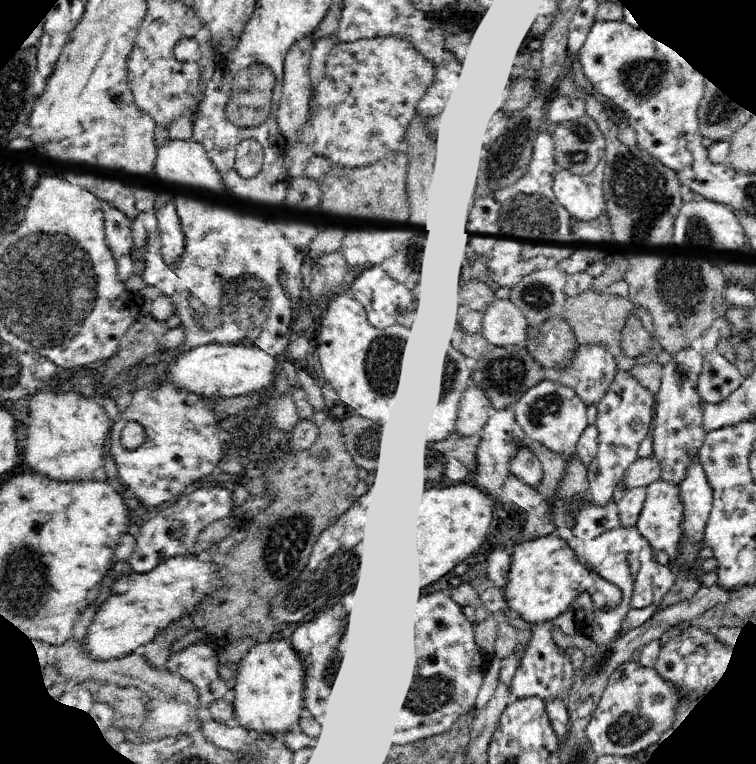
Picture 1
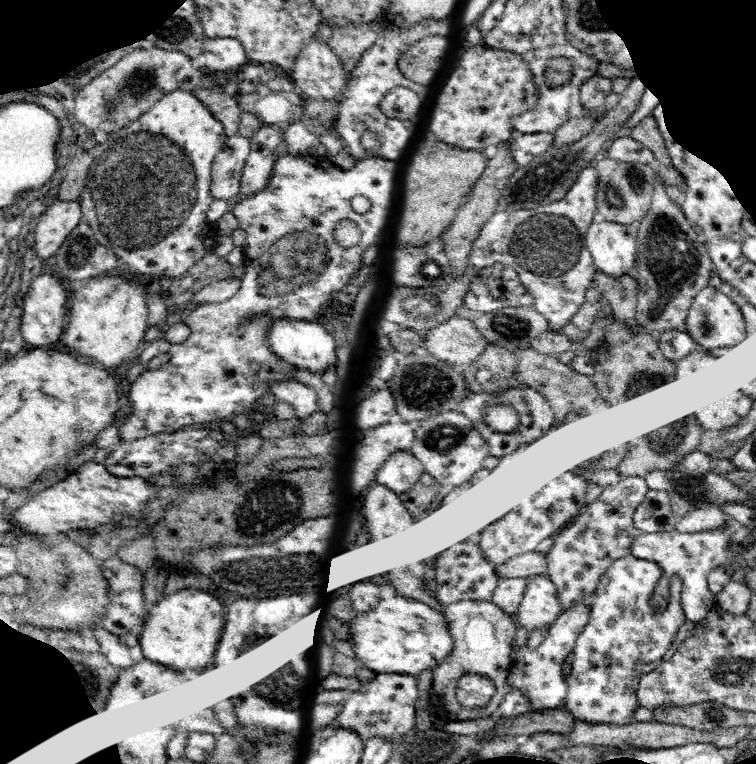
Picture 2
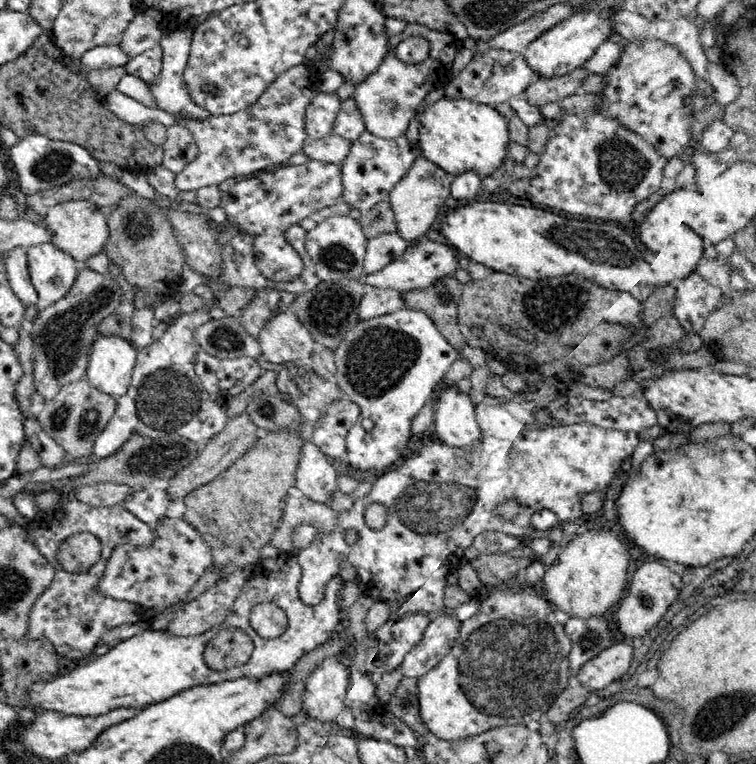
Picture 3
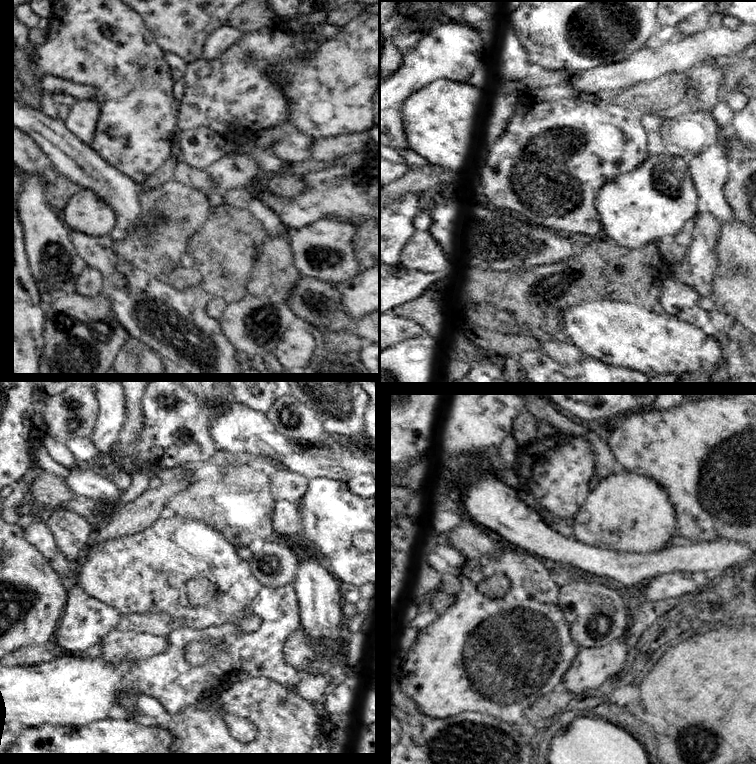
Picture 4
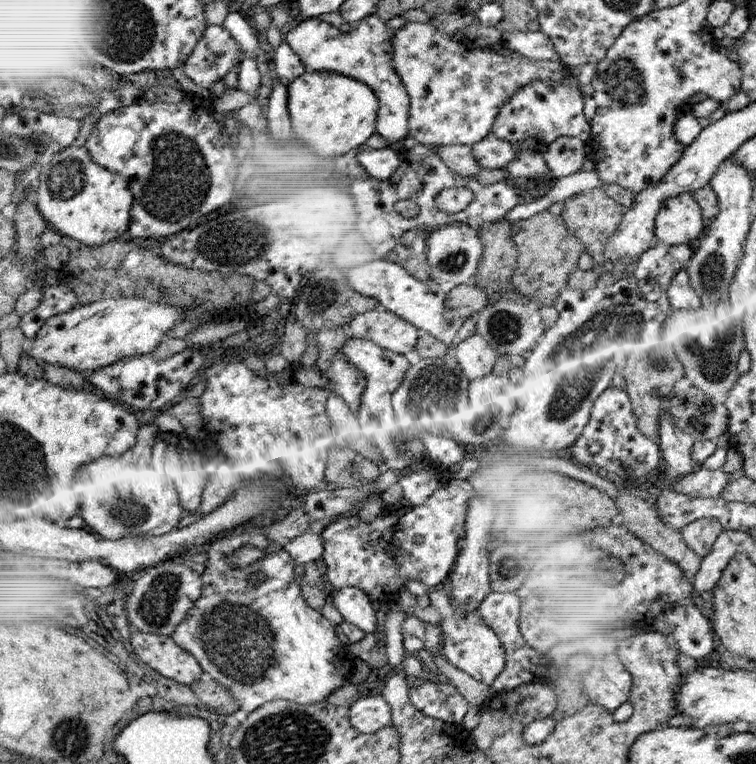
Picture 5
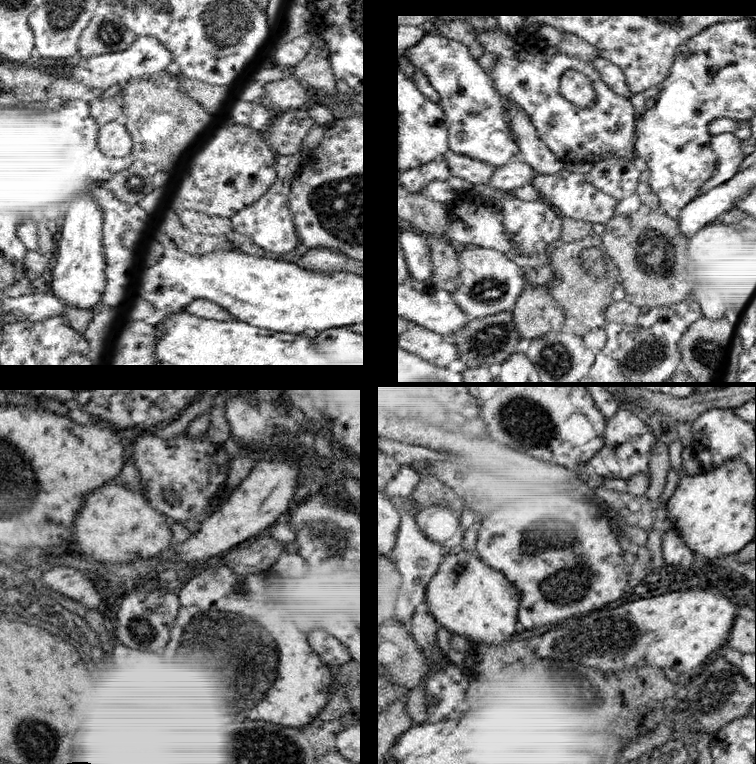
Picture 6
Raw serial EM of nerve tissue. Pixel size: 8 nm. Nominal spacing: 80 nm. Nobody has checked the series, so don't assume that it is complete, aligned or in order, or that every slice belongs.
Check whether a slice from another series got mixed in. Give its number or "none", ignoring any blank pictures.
none

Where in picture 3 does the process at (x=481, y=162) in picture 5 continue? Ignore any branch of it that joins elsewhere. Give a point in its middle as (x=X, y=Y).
(x=332, y=149)

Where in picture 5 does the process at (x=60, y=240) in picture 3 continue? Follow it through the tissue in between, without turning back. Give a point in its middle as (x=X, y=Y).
(x=679, y=221)

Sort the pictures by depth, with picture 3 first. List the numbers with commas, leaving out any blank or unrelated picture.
3, 2, 1, 6, 4, 5

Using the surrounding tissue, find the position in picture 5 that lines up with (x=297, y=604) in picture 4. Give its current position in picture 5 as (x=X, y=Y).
(x=485, y=608)

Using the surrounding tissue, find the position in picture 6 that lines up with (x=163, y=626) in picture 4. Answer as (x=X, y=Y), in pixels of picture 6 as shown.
(x=186, y=224)

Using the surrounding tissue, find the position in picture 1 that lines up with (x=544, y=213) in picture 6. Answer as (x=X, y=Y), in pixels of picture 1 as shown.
(x=647, y=412)

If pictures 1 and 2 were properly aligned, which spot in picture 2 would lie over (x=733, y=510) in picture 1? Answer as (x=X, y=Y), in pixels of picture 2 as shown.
(x=610, y=633)

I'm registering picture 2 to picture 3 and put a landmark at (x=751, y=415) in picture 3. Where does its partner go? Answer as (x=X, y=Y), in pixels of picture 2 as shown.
(x=16, y=500)

